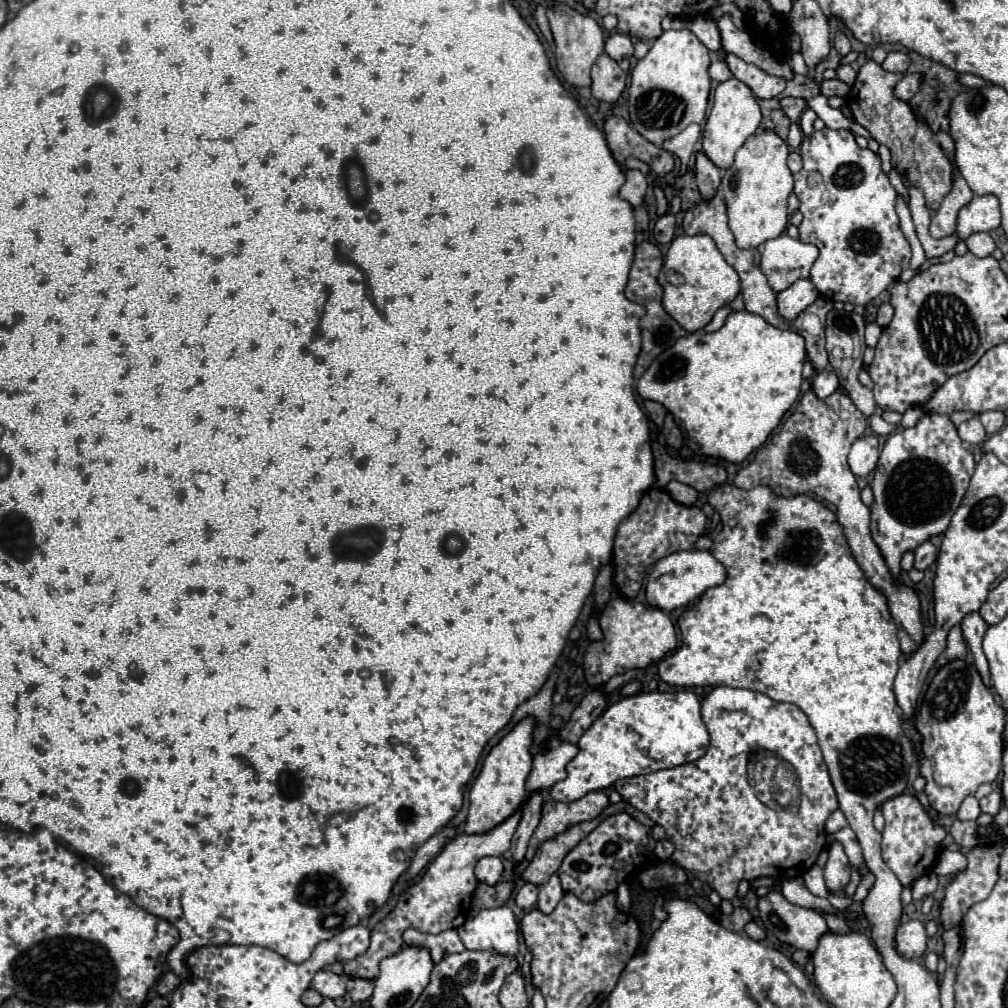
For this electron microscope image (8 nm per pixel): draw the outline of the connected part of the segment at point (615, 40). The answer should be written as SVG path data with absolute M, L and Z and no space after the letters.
M616 32L606 40L606 54L616 62L630 58L632 52L634 52L634 44L632 44L630 36L626 36L626 34Z

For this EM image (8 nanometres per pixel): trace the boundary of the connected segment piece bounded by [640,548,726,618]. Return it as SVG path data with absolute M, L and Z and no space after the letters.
M680 550L674 554L664 556L662 560L658 560L648 576L646 584L646 599L640 604L652 604L658 606L660 610L666 610L668 618L670 613L677 608L682 608L686 604L690 604L692 600L696 600L704 590L712 588L712 586L720 586L726 580L726 568L712 556L712 552L708 550Z

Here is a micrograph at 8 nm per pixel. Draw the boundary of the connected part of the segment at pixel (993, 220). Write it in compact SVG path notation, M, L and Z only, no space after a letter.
M992 194L974 196L958 214L956 232L960 240L968 238L974 232L990 232L1000 226L1000 204Z

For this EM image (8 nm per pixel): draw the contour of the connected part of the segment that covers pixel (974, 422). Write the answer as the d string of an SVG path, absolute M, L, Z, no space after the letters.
M978 416L962 422L958 426L958 434L966 444L982 444L986 440L986 430L984 430L982 422L978 420Z

